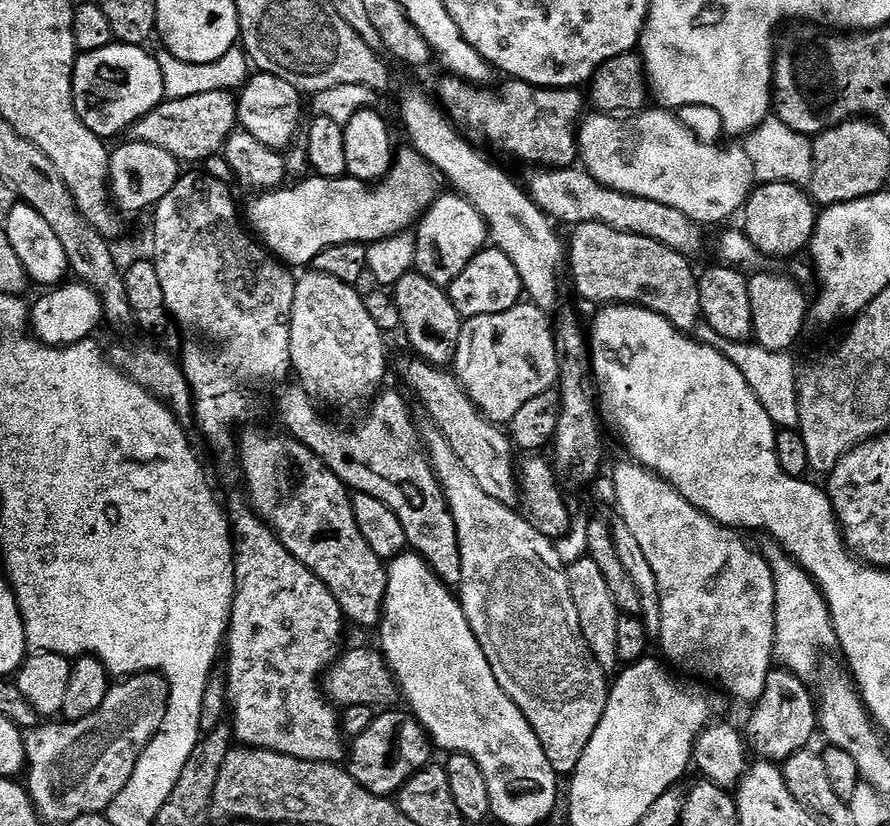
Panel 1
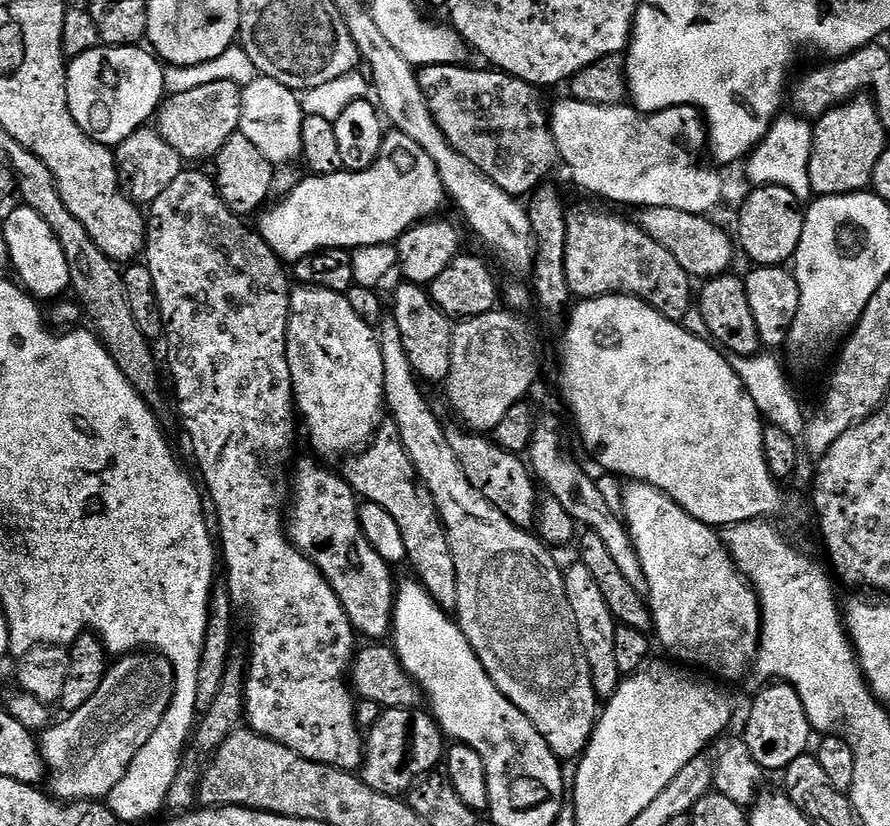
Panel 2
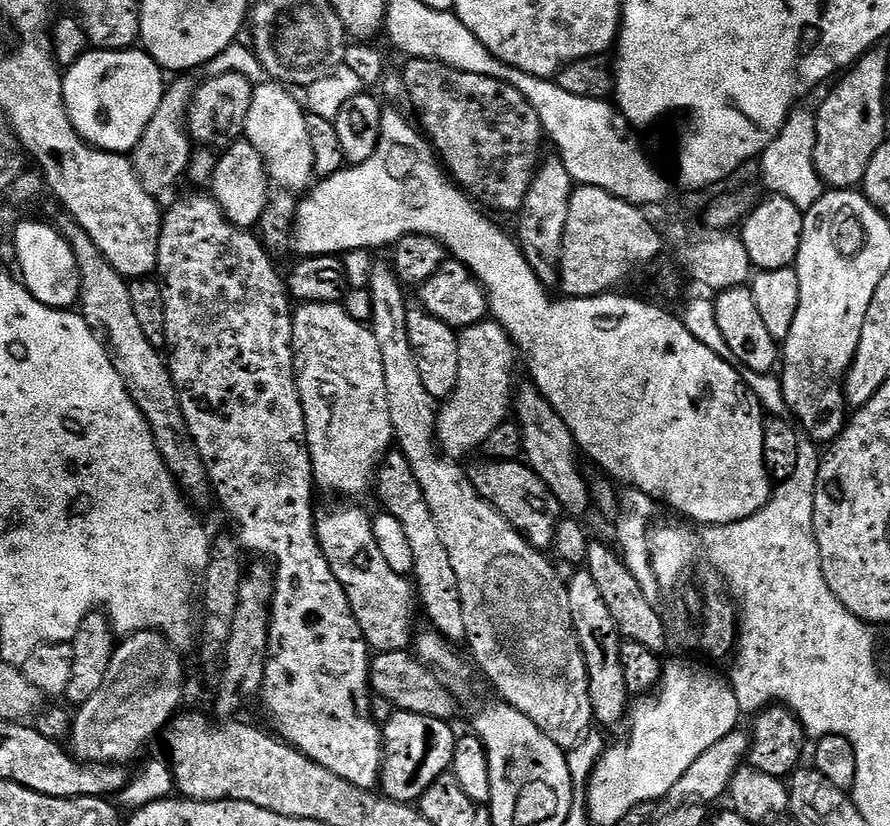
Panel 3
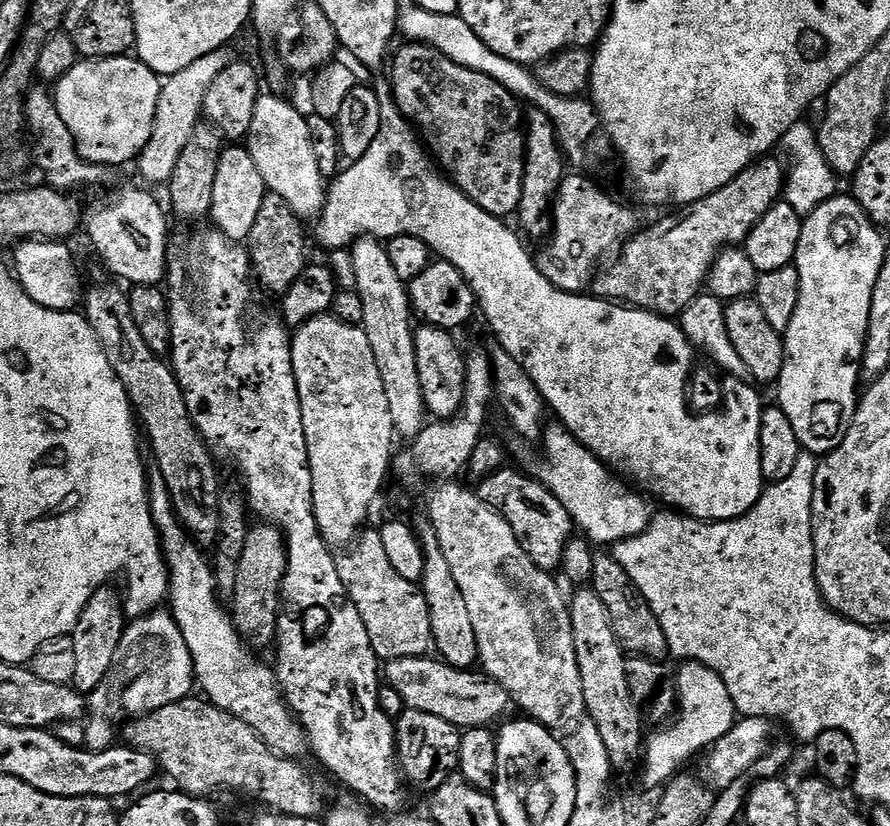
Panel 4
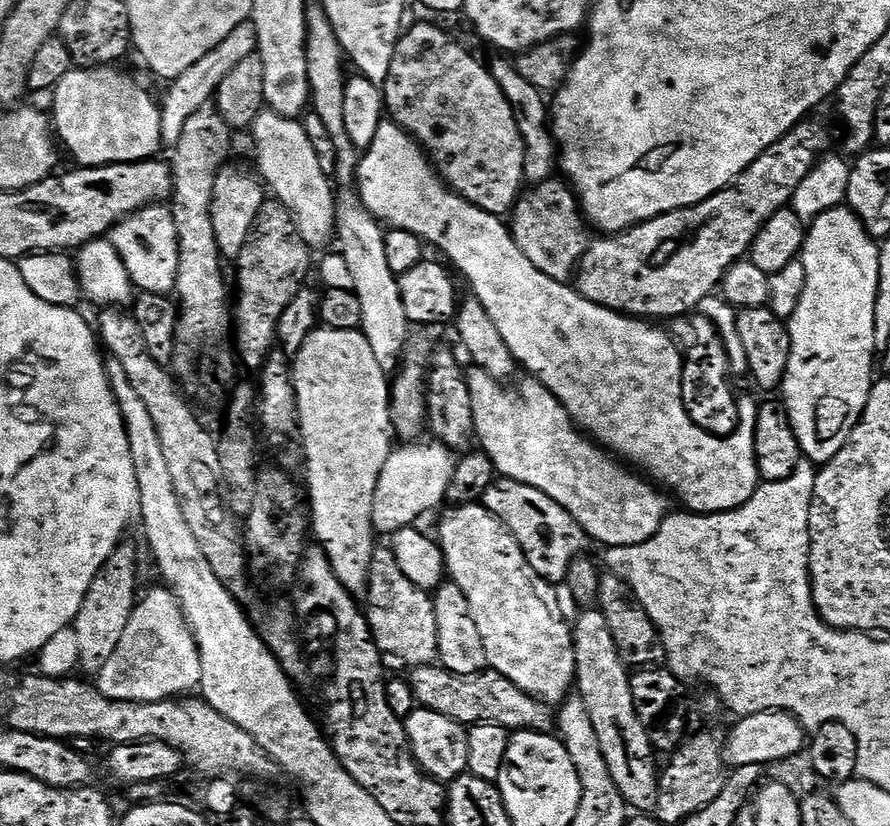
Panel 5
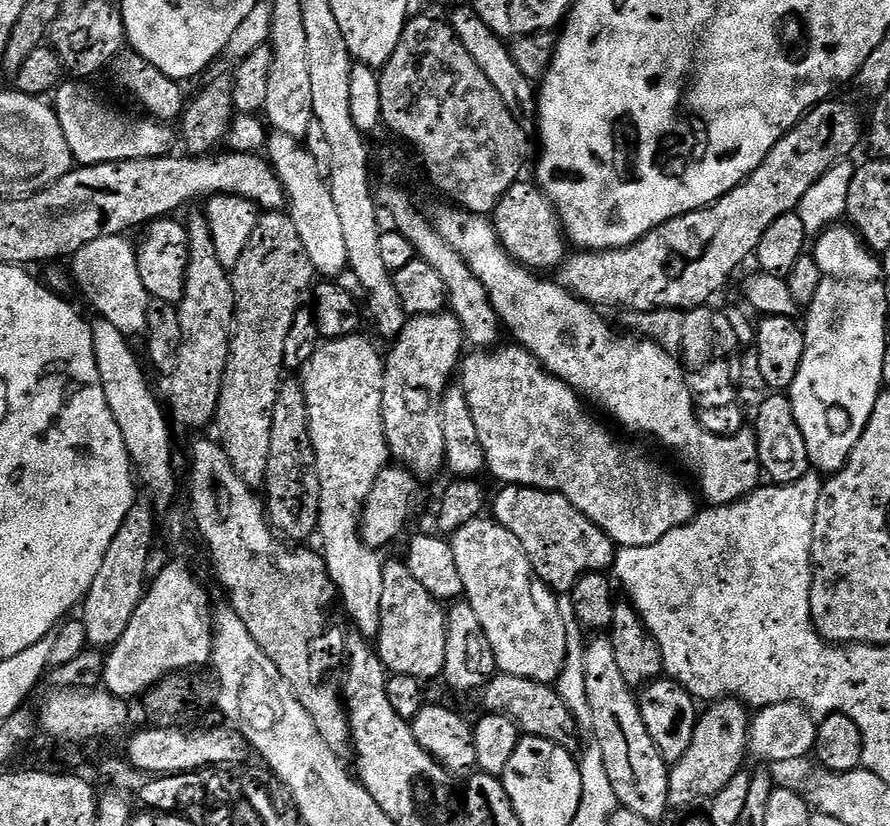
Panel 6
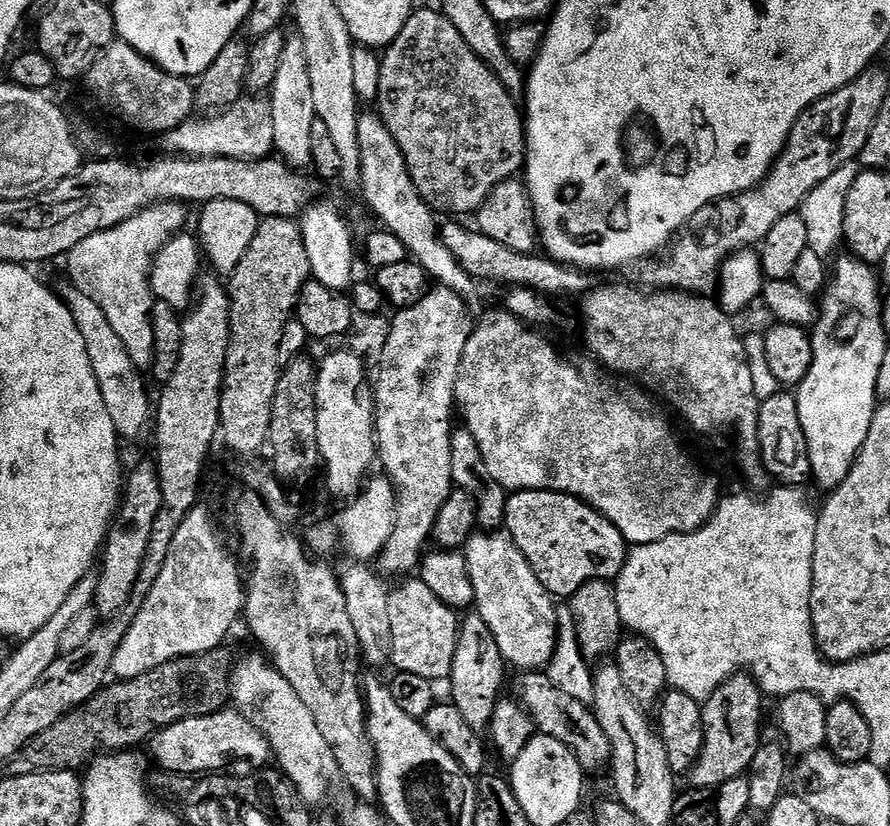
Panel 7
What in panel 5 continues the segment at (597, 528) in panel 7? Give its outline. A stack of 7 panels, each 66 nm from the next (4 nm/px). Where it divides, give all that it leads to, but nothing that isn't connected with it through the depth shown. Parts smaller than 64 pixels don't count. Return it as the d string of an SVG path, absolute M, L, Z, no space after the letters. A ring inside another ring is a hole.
M497 478L484 492L482 503L488 511L494 513L508 527L508 533L515 538L518 546L522 546L522 554L526 554L526 562L530 562L530 566L534 566L536 573L553 586L567 581L570 566L587 553L584 551L587 550L588 544L590 545L590 537L582 530L580 523L565 508L558 506L558 502L554 502L554 498L542 494L542 490L534 490L534 486Z

